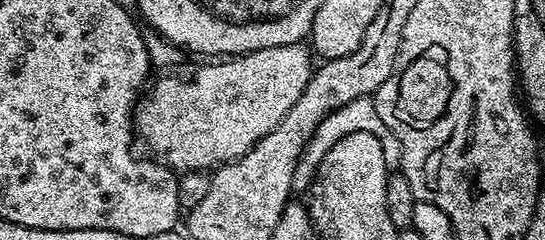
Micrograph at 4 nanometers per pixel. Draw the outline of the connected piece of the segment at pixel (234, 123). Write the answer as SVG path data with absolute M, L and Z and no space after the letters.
M303 43L286 45L285 47L265 47L252 53L238 54L234 59L219 59L214 63L207 63L211 65L199 65L188 77L178 77L178 72L175 71L168 72L166 75L159 75L159 78L155 81L155 86L153 86L153 81L153 84L146 90L145 96L140 100L136 108L133 118L134 132L137 134L138 140L140 137L151 148L149 150L150 156L166 165L168 169L176 174L211 171L218 166L226 165L228 161L235 161L238 157L244 157L261 139L265 139L265 135L269 135L269 131L273 131L283 122L285 115L289 115L289 107L293 107L293 103L297 103L297 99L301 99L301 95L311 78L313 64L311 65L310 56L312 57L312 54L309 52L308 46Z

